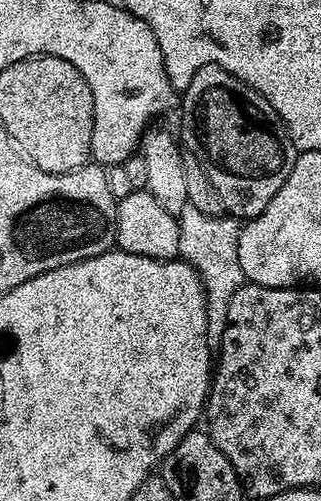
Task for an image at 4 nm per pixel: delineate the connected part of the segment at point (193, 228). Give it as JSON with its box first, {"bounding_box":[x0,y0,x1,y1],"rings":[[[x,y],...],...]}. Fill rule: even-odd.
{"bounding_box":[177,205,245,353],"rings":[[[190,205],[177,218],[180,227],[179,255],[183,262],[198,273],[203,283],[207,302],[207,344],[213,353],[217,353],[221,349],[221,337],[229,317],[229,301],[233,301],[233,293],[237,293],[237,289],[241,289],[245,282],[241,261],[237,257],[241,223],[226,214],[200,213]]]}

